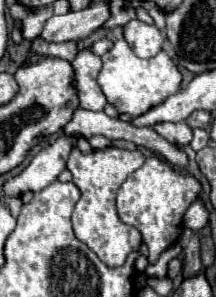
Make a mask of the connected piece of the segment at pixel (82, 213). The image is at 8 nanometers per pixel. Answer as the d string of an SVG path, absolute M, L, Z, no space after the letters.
M110 146L106 150L94 150L92 154L82 154L78 148L72 150L68 158L68 170L74 176L74 184L80 188L82 198L78 200L74 214L72 214L72 226L74 234L80 242L84 242L90 250L96 252L96 256L110 268L122 266L126 256L132 250L138 250L142 244L140 232L134 226L124 224L116 214L116 192L122 186L122 182L138 170L144 164L144 156L140 150L122 150L116 146Z

